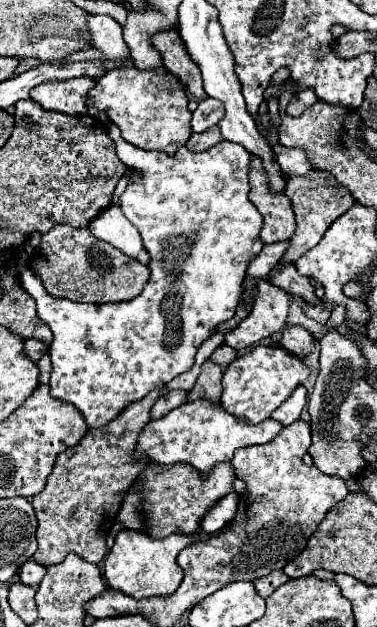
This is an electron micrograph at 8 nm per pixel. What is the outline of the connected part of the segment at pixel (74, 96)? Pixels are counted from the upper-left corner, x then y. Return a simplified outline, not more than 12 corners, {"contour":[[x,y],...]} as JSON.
{"contour":[[94,78],[34,86],[30,98],[46,110],[86,114]]}

